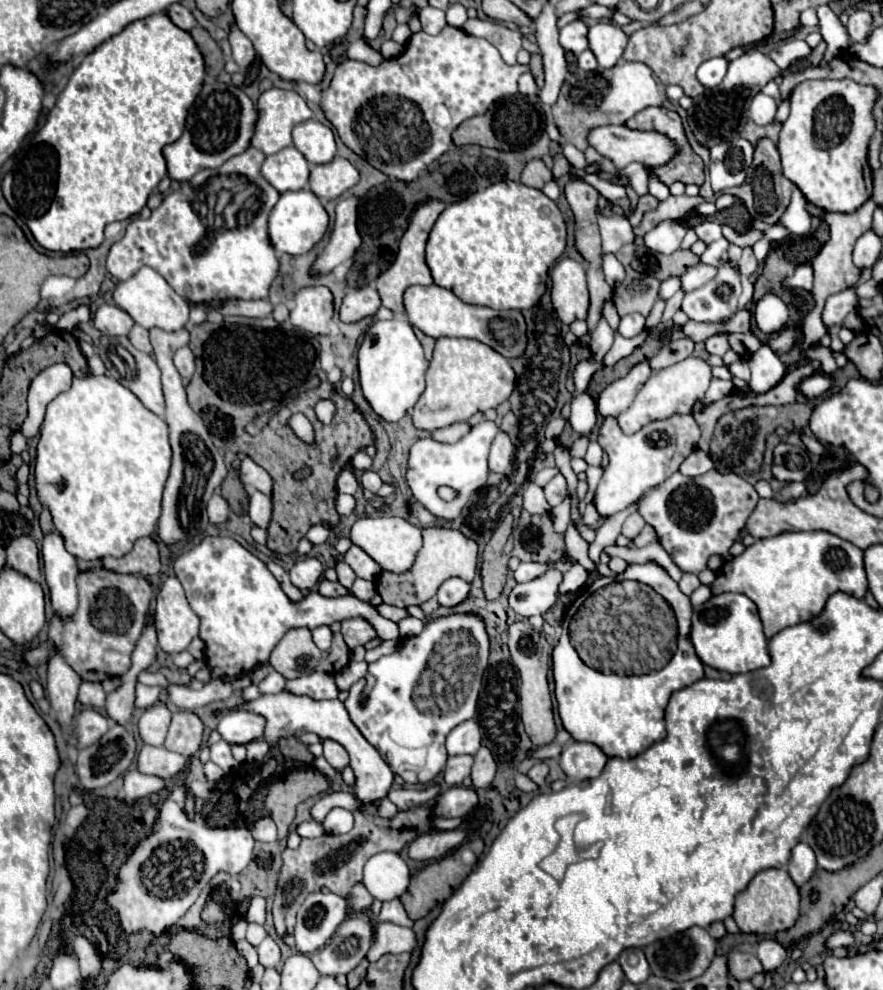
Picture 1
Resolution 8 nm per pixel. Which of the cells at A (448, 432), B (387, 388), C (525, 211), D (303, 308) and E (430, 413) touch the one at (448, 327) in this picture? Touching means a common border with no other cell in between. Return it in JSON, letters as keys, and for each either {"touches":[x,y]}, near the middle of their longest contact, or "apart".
{"A":"apart","B":{"touches":[410,323]},"C":{"touches":[475,304]},"D":"apart","E":{"touches":[479,342]}}

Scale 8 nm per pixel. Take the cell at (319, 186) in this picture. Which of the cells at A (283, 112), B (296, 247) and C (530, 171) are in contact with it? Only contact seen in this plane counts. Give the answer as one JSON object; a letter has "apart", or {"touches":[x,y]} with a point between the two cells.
{"A":"apart","B":{"touches":[314,194]},"C":"apart"}

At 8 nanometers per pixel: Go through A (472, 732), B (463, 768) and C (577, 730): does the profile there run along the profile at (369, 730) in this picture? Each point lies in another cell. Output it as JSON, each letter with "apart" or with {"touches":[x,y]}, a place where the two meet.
{"A":{"touches":[449,732]},"B":{"touches":[445,765]},"C":"apart"}

